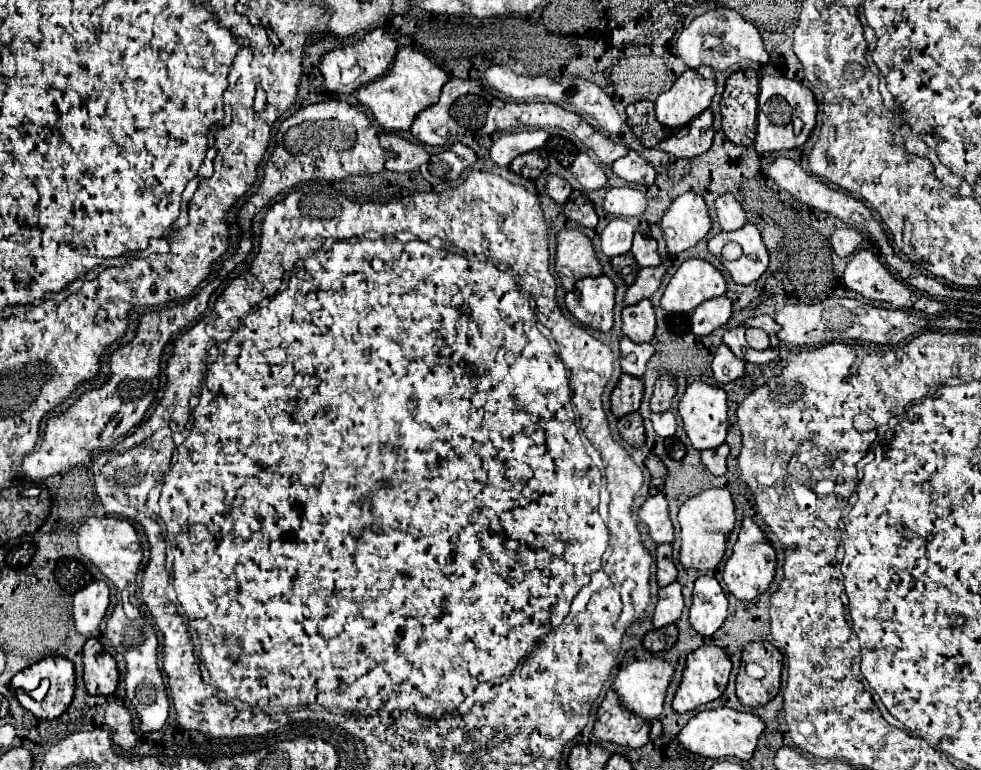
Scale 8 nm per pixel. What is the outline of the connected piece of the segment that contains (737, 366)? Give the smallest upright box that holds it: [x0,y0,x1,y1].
[711,344,745,384]

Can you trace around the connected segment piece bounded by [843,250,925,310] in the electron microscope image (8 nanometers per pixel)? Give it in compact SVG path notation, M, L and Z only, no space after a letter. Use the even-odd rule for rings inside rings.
M859 250L849 258L843 280L847 288L859 292L867 300L889 302L895 308L917 310L919 300L925 296L923 292L897 282L869 250Z

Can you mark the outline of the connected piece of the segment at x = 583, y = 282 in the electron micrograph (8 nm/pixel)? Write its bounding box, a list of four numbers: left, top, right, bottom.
[565,276,615,332]

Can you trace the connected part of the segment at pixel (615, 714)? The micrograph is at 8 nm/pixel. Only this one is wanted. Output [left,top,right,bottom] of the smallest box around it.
[591,692,649,748]

